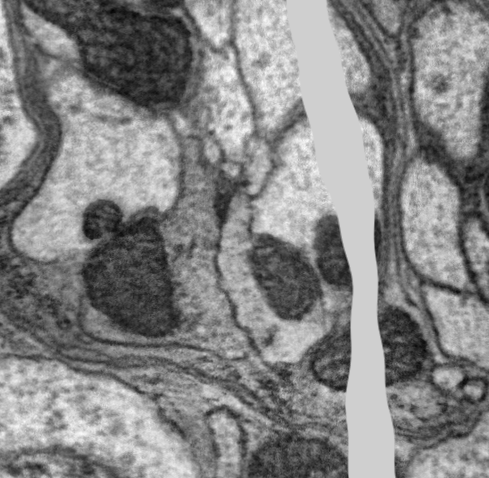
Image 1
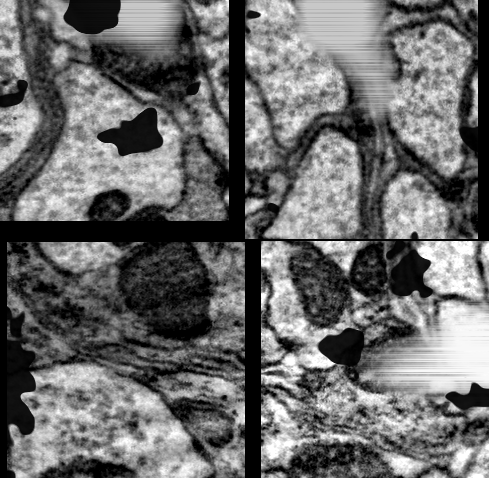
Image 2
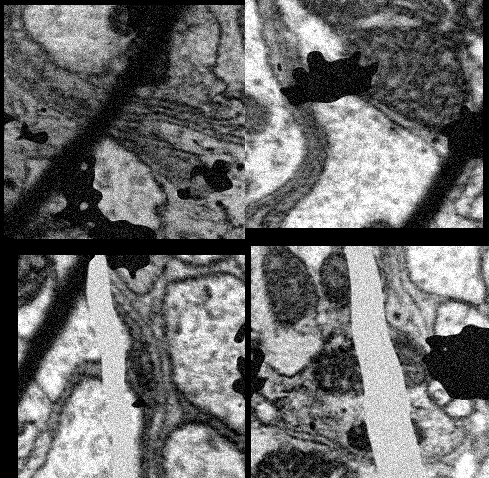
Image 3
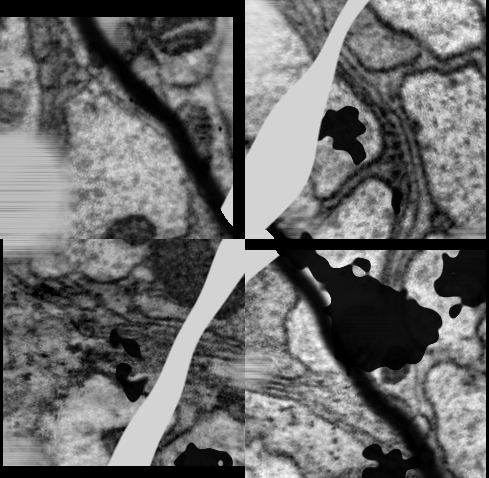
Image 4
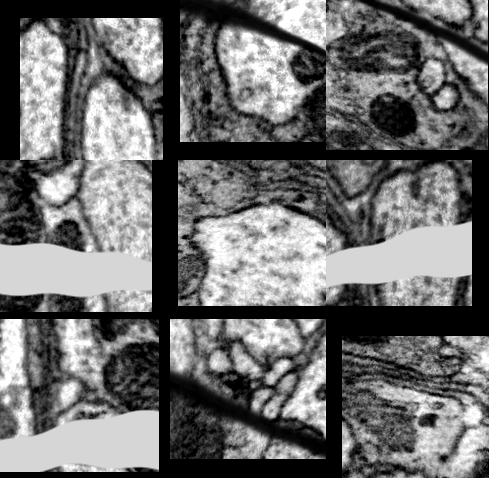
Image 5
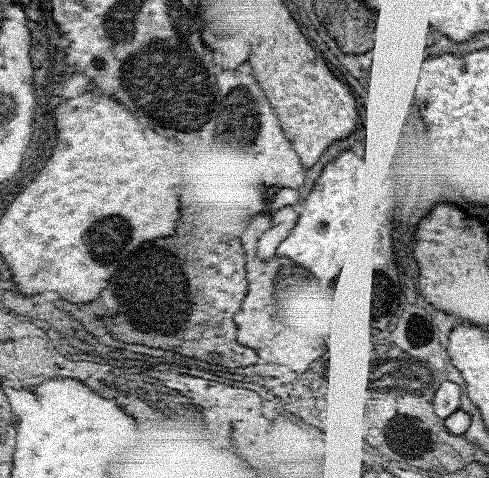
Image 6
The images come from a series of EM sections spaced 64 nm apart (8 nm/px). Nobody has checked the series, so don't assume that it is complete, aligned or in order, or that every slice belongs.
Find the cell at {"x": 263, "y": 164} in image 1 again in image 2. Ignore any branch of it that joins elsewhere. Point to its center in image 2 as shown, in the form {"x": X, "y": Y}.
{"x": 278, "y": 182}

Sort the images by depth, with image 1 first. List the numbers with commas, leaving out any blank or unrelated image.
1, 2, 3, 5, 6, 4

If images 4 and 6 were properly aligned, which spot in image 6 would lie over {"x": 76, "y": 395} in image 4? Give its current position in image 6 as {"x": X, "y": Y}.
{"x": 64, "y": 423}

